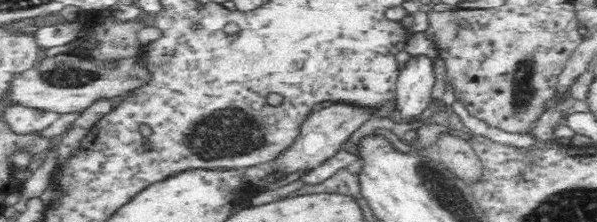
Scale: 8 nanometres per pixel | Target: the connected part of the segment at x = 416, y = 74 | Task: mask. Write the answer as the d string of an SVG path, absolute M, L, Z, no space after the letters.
M411 56L405 68L399 70L396 81L395 104L407 120L418 117L432 102L431 94L436 75L430 56Z

